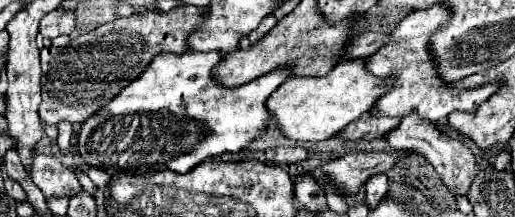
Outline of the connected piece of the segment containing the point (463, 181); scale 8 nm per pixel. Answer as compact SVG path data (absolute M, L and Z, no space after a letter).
M411 113L409 117L405 117L405 121L401 121L401 125L397 129L393 129L391 133L385 135L385 141L397 149L419 151L435 167L437 175L441 177L443 185L447 187L447 191L451 195L467 195L467 191L477 175L477 161L475 161L473 153L467 147L463 147L463 143L459 139L451 139L451 137L439 133L431 125L431 121L417 121L415 113Z

